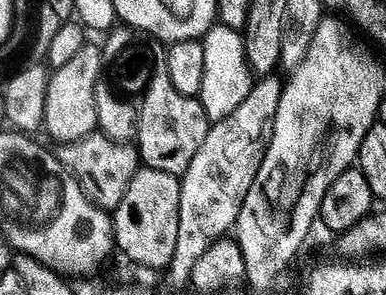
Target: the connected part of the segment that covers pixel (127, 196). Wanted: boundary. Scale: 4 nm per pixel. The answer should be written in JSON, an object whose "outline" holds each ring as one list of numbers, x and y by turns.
{"outline":[[145,166,132,177,132,185,128,185,128,193,124,193,124,201,120,201,120,205,112,213,112,218,117,250,123,251,136,266,162,273,174,258,180,234,181,187,181,178]]}

